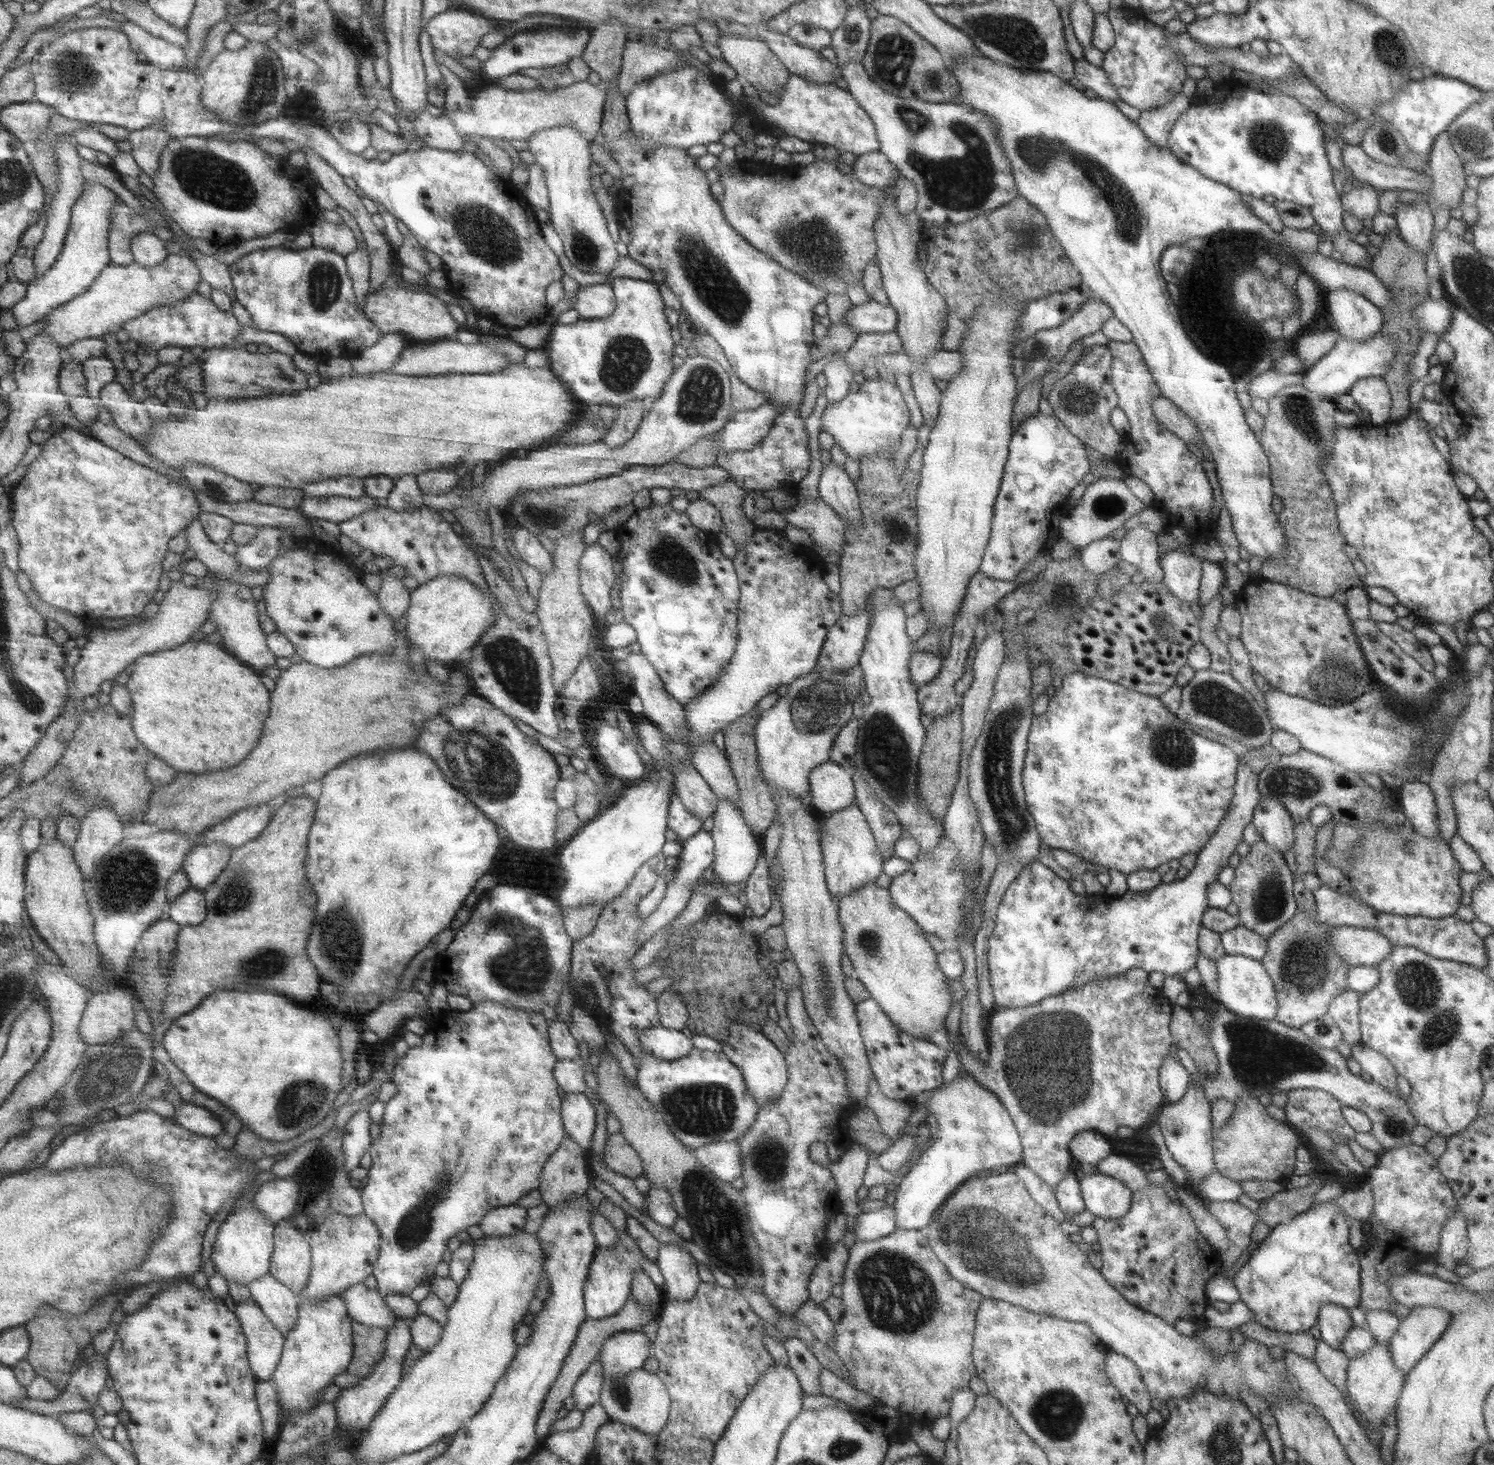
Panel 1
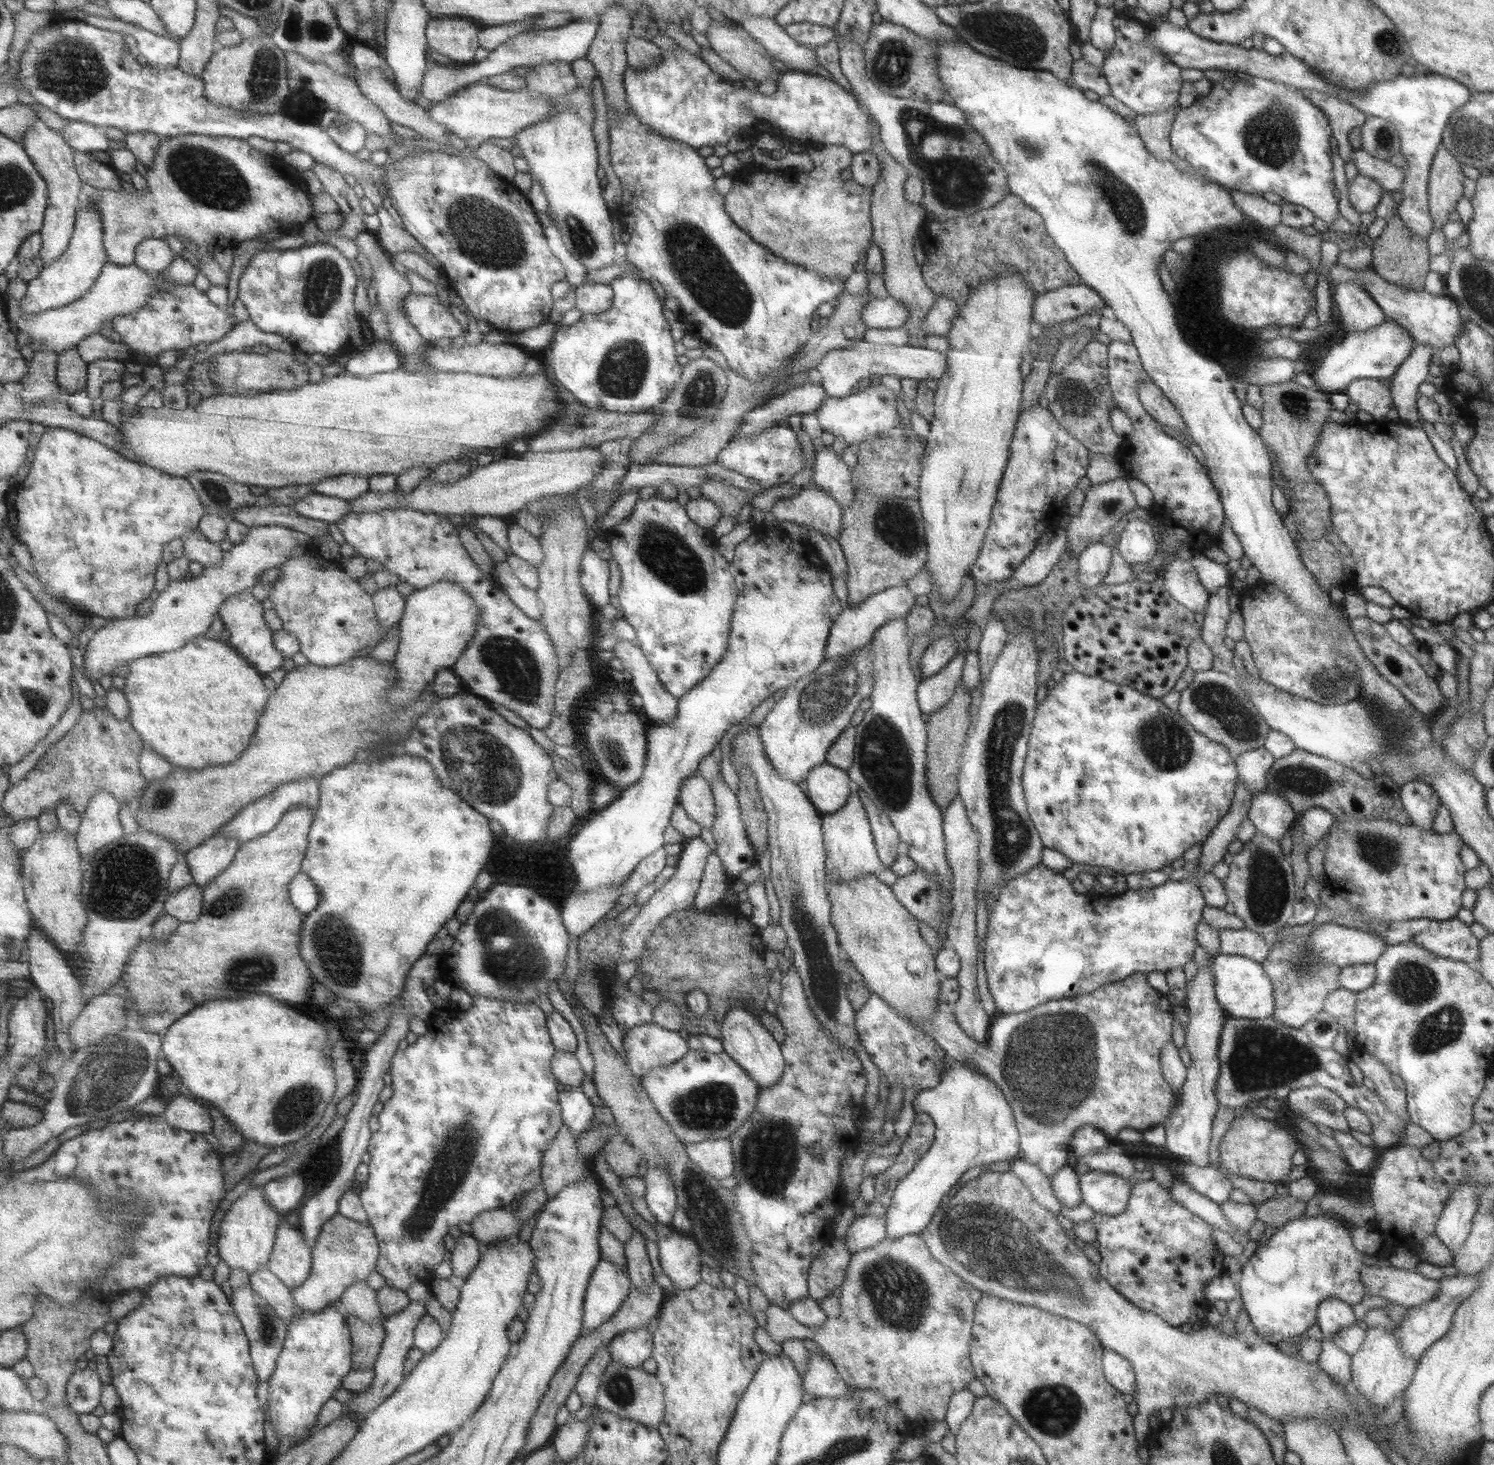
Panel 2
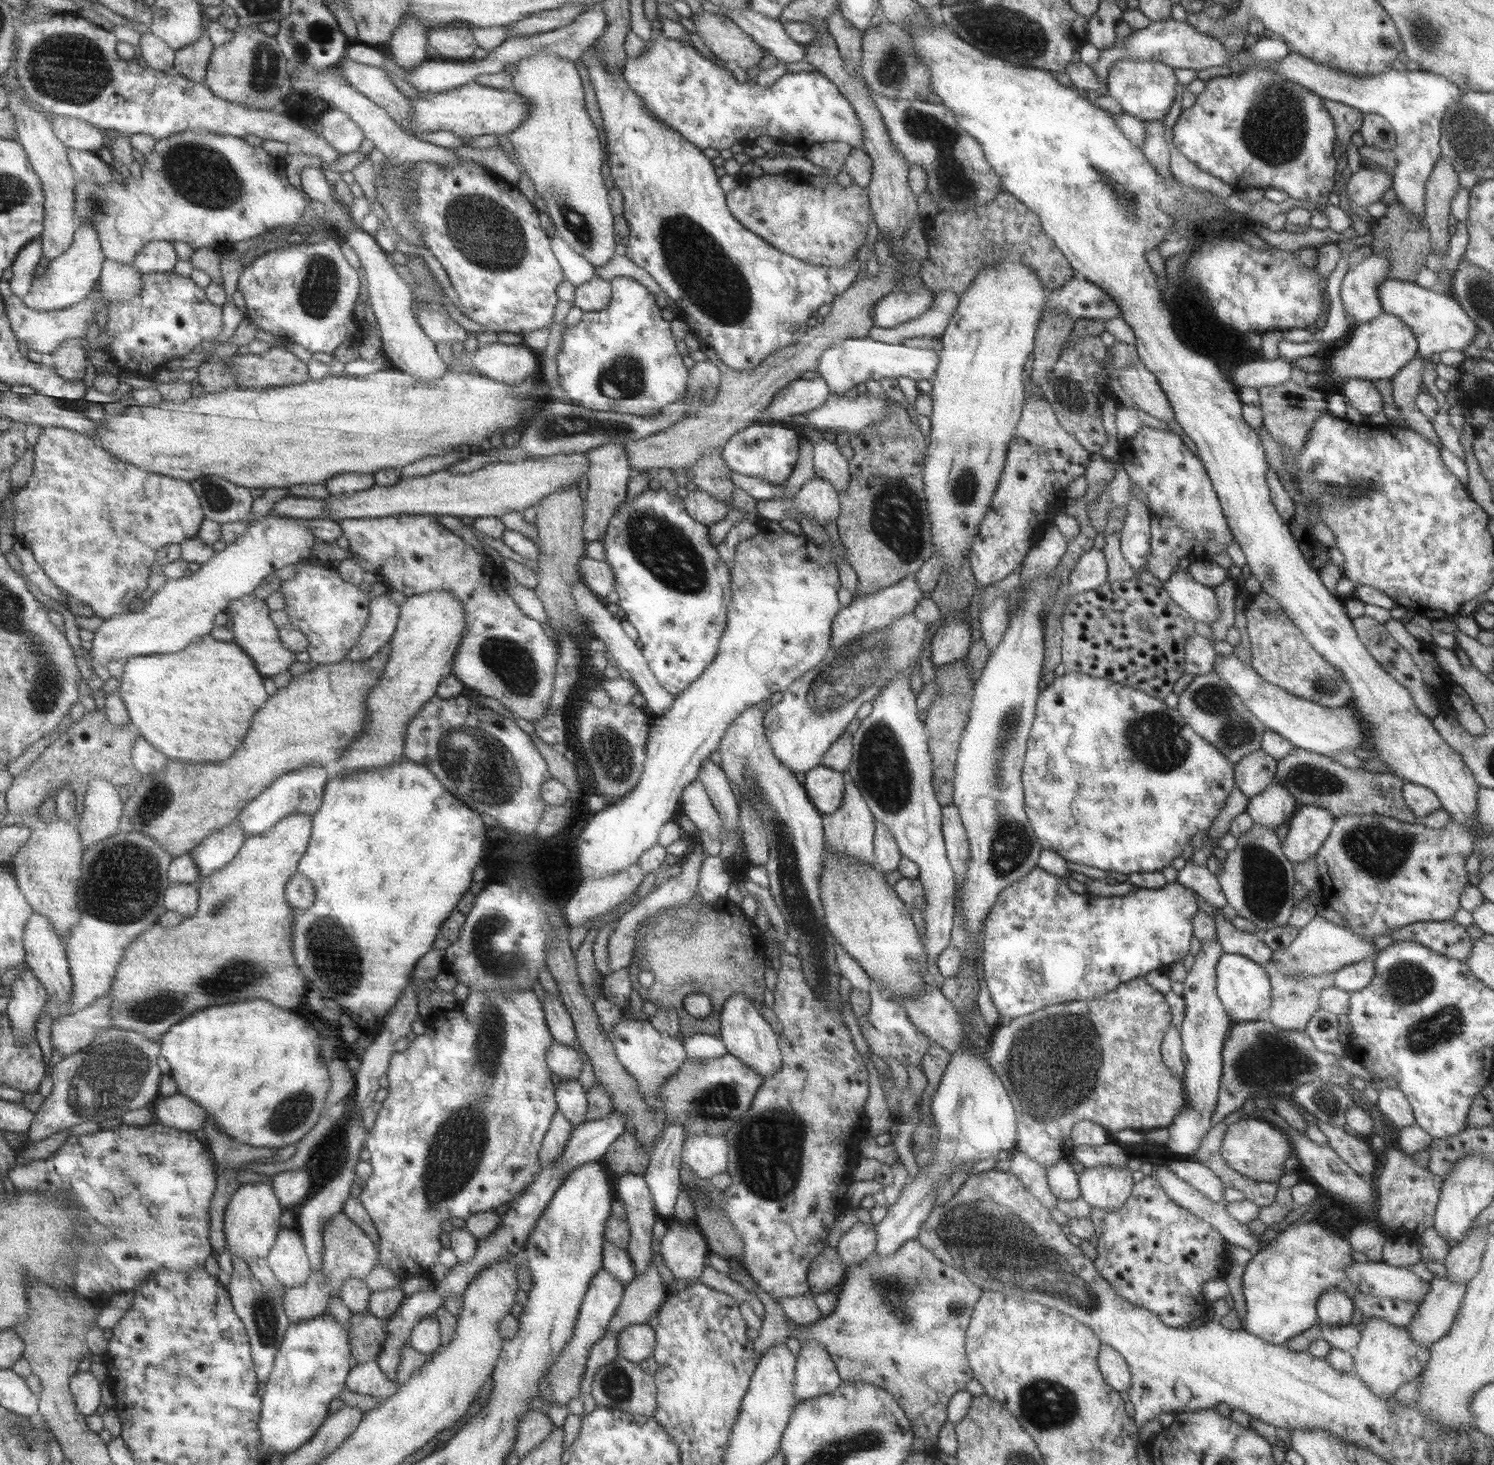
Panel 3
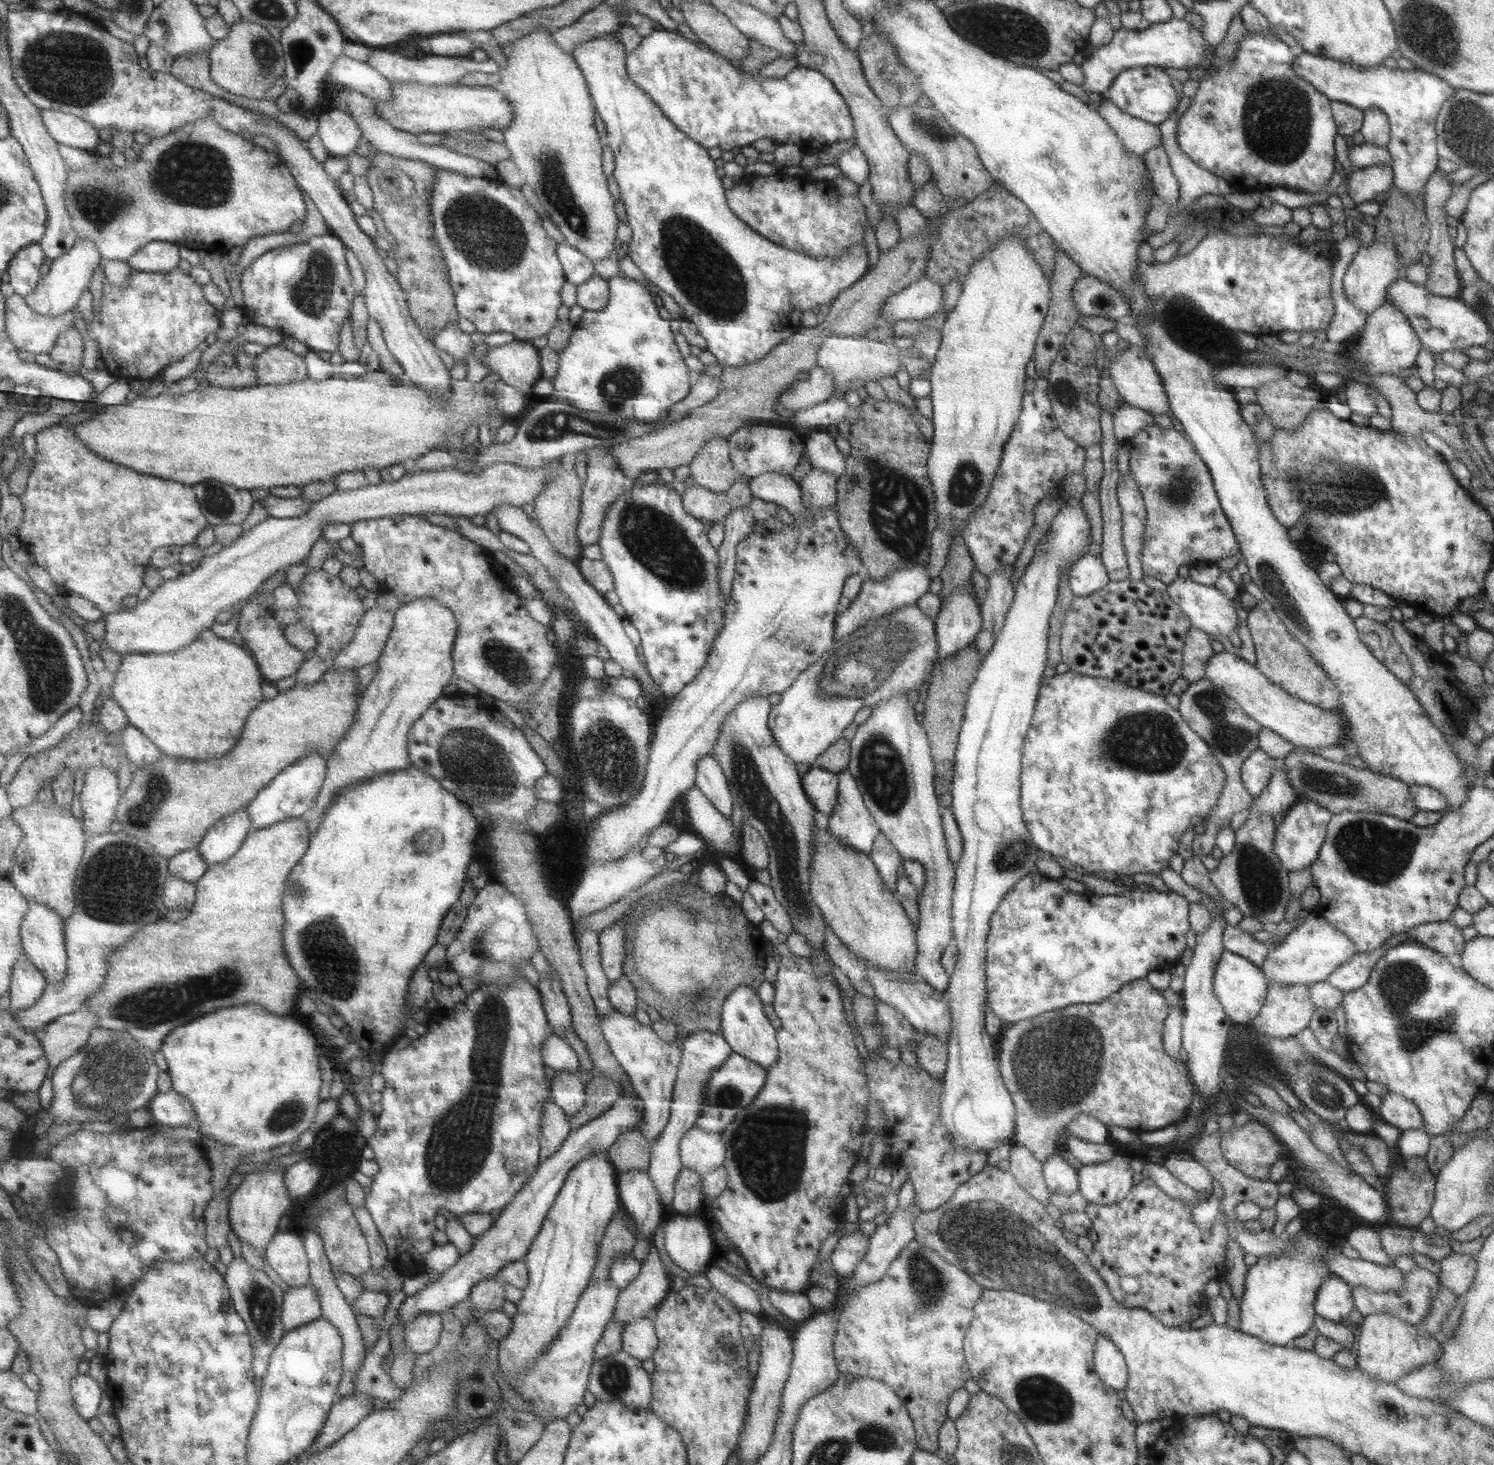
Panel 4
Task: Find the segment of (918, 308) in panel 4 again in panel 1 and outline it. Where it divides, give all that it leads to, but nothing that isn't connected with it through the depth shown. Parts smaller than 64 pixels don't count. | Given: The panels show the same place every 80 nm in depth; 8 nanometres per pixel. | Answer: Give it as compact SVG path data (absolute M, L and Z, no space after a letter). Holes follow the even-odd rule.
M872 300L853 306L844 315L845 322L859 335L871 332L892 332L896 328L897 314L890 304L882 305Z

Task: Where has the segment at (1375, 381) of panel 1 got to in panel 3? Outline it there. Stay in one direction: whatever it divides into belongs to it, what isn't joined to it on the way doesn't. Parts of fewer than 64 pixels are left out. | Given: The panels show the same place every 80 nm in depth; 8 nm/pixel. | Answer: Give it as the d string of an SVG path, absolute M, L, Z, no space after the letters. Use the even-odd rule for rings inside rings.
M1352 378L1344 383L1343 395L1350 400L1352 407L1364 416L1383 412L1384 400L1372 381Z

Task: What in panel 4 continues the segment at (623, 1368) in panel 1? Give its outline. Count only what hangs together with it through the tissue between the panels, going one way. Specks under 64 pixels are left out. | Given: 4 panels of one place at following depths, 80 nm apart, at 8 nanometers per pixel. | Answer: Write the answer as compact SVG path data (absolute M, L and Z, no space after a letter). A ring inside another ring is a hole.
M648 1317L628 1322L622 1331L622 1342L621 1349L632 1358L650 1358L659 1343L655 1324Z

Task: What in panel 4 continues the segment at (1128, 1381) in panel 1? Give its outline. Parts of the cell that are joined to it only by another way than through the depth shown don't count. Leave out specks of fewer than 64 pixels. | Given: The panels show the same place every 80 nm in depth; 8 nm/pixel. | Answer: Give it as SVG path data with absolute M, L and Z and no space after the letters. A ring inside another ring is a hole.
M1097 1335L1095 1369L1099 1377L1116 1391L1127 1388L1129 1370L1122 1351L1109 1338Z

